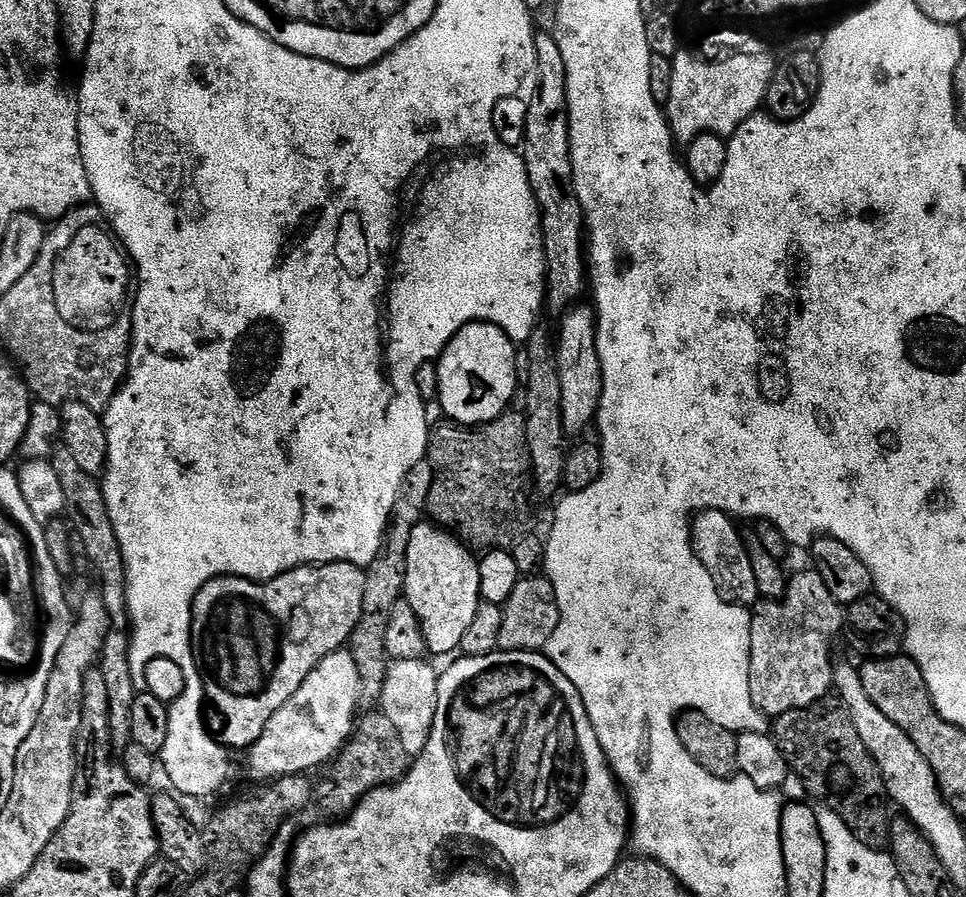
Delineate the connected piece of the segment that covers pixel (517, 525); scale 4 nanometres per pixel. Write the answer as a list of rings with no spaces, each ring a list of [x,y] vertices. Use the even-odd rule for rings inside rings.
[[[509,410],[488,424],[461,426],[444,422],[441,428],[433,427],[426,459],[434,470],[427,515],[439,527],[451,532],[461,544],[472,550],[508,550],[518,538],[529,535],[534,481],[523,411]]]

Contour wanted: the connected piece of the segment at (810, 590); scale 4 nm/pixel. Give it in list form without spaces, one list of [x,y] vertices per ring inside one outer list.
[[[808,566],[805,572],[792,572],[788,578],[788,589],[786,594],[778,600],[764,600],[757,603],[751,609],[752,614],[752,653],[750,654],[750,690],[752,691],[752,701],[759,712],[764,713],[769,718],[775,718],[786,714],[790,710],[798,710],[810,706],[814,702],[825,699],[834,688],[834,659],[832,660],[832,647],[836,644],[836,639],[841,639],[846,628],[845,609],[835,600],[834,595],[827,589],[826,582],[823,581],[822,574],[816,571],[815,567]]]

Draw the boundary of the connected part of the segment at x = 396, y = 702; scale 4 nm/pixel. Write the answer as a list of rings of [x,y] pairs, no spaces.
[[[427,659],[392,660],[378,701],[386,718],[390,718],[390,722],[394,722],[398,729],[398,738],[402,738],[402,746],[409,758],[415,758],[422,750],[426,750],[426,742],[430,742],[430,730],[434,730],[434,714],[438,714],[440,678],[437,669],[432,669],[428,663]]]

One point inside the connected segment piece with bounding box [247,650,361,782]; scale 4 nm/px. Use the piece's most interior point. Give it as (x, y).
(316, 723)

